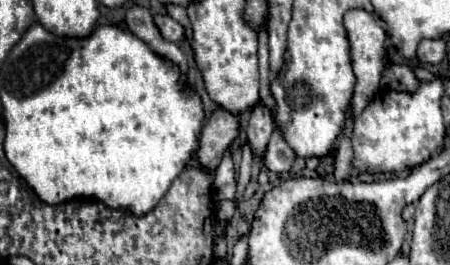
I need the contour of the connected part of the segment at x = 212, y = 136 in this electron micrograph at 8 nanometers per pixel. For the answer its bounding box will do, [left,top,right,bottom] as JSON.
[197,109,239,171]

